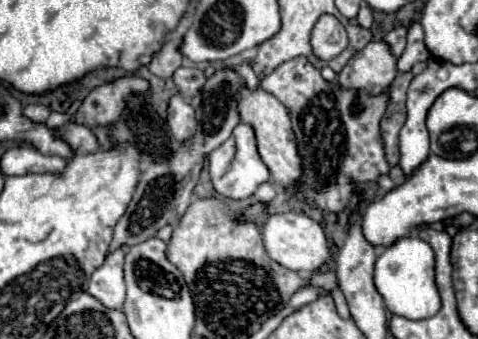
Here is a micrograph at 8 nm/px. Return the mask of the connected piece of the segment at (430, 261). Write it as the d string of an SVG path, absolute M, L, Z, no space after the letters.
M401 237L393 245L381 249L375 263L375 285L393 315L427 319L441 309L441 299L435 285L435 253L431 245L419 237Z

